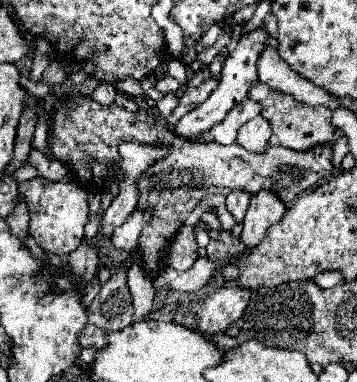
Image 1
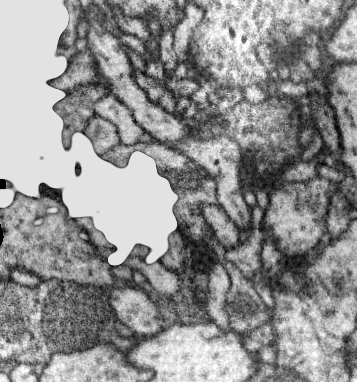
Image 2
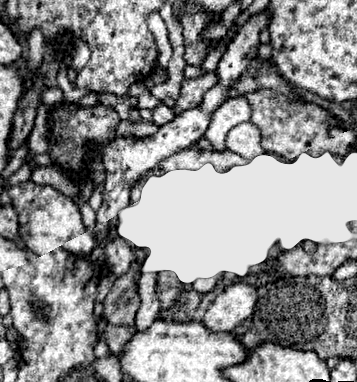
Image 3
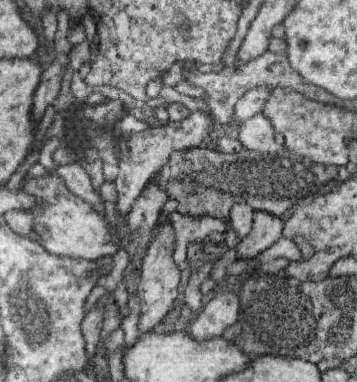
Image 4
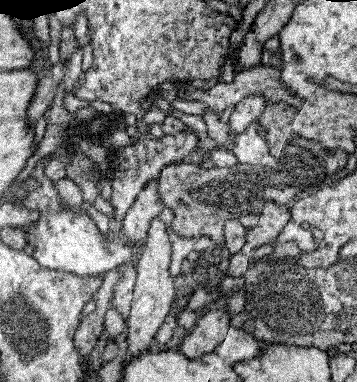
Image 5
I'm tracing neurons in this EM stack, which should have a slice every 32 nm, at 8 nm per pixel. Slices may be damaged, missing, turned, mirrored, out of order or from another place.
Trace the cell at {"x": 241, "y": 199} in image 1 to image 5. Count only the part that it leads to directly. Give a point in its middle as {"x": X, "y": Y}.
{"x": 234, "y": 231}

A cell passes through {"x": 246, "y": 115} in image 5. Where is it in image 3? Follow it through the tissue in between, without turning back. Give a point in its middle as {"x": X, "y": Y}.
{"x": 235, "y": 112}

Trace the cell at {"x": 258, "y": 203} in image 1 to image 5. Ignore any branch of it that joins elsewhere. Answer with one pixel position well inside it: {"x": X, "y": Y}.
{"x": 275, "y": 218}

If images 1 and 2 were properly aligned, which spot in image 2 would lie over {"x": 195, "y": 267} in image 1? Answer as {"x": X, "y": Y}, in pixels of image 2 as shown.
{"x": 161, "y": 267}

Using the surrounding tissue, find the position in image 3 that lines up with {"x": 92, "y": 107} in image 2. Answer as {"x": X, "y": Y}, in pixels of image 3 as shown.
{"x": 252, "y": 111}

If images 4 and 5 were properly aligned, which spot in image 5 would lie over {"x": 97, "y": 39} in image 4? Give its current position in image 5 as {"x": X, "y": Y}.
{"x": 89, "y": 53}

